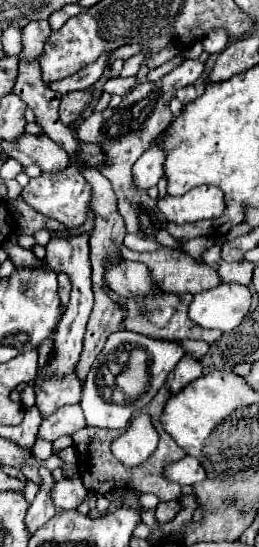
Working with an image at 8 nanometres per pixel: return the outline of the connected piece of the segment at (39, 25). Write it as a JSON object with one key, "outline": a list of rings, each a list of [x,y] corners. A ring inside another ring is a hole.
{"outline":[[[30,22],[22,28],[22,52],[20,60],[34,62],[40,58],[46,38],[50,36],[50,24],[48,22]]]}

